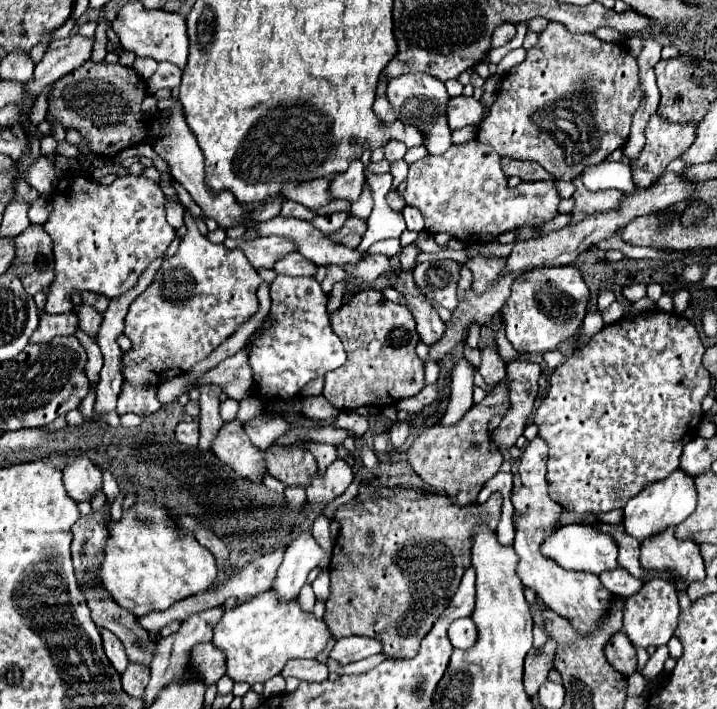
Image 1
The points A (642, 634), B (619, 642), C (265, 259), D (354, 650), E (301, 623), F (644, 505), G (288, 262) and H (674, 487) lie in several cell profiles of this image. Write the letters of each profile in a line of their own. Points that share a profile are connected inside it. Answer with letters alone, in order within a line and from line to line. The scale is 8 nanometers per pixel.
A
B
C
D
E
F H
G

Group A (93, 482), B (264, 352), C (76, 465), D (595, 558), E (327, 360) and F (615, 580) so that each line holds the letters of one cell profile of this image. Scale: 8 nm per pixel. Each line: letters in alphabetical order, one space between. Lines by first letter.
A C
B E
D
F

